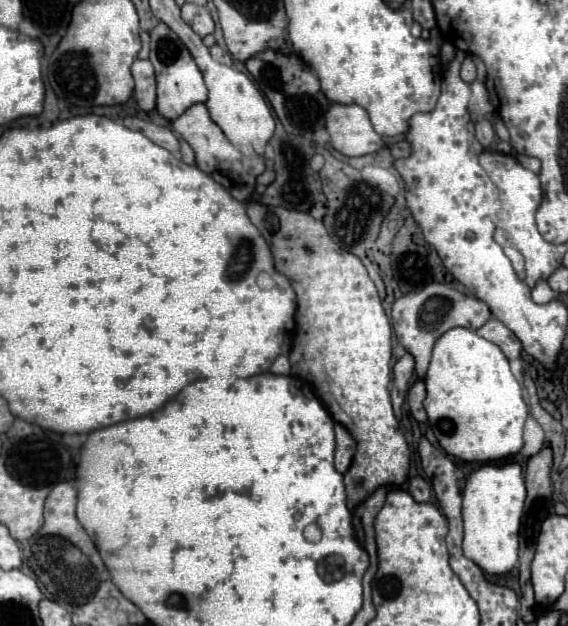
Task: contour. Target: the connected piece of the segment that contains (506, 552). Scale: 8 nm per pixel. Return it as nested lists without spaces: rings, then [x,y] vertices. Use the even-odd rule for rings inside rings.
[[[515,461],[485,463],[471,473],[463,489],[463,554],[485,573],[507,573],[517,563],[519,530],[525,505],[525,479]]]

